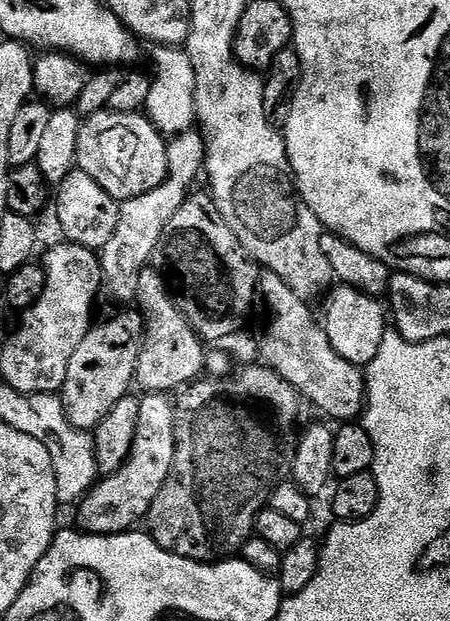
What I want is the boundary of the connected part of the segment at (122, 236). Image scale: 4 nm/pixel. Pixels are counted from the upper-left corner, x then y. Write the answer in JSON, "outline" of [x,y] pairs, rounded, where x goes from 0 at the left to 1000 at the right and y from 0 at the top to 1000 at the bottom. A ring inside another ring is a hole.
{"outline":[[[424,211],[396,219],[369,235],[373,243],[373,282],[356,301],[329,308],[309,317],[296,317],[264,329],[267,353],[258,359],[258,374],[251,375],[249,385],[222,404],[222,419],[227,424],[227,465],[253,485],[289,485],[307,472],[307,464],[318,464],[320,441],[336,425],[347,398],[356,391],[356,378],[364,378],[364,366],[382,359],[382,346],[400,340],[400,333],[413,325],[418,312],[424,309],[431,290],[438,288],[440,279],[451,277],[458,264],[458,229],[451,227],[447,213]]]}

